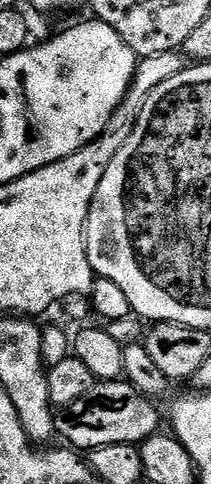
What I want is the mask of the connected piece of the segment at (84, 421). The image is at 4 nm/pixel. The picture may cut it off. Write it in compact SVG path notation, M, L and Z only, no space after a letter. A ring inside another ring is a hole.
M126 379L97 382L89 390L89 394L66 405L56 415L55 431L60 437L64 436L68 440L64 441L75 450L90 450L110 444L138 446L160 431L159 412L155 409L155 404L152 397L138 392Z

